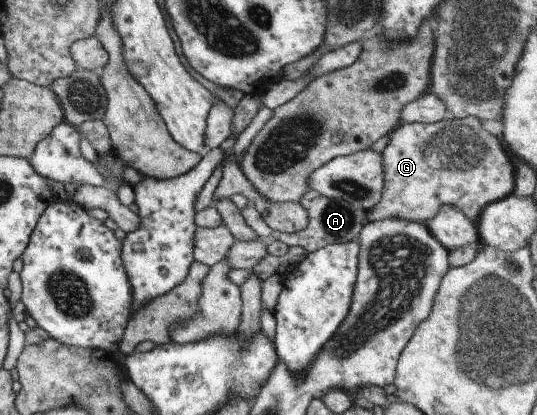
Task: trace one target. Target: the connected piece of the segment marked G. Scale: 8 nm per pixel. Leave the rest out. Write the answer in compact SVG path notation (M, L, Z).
M477 117L445 118L438 123L403 122L384 148L386 181L381 202L368 211L369 221L402 218L426 223L442 206L456 206L478 222L485 206L513 188L513 168L496 136L487 134Z

